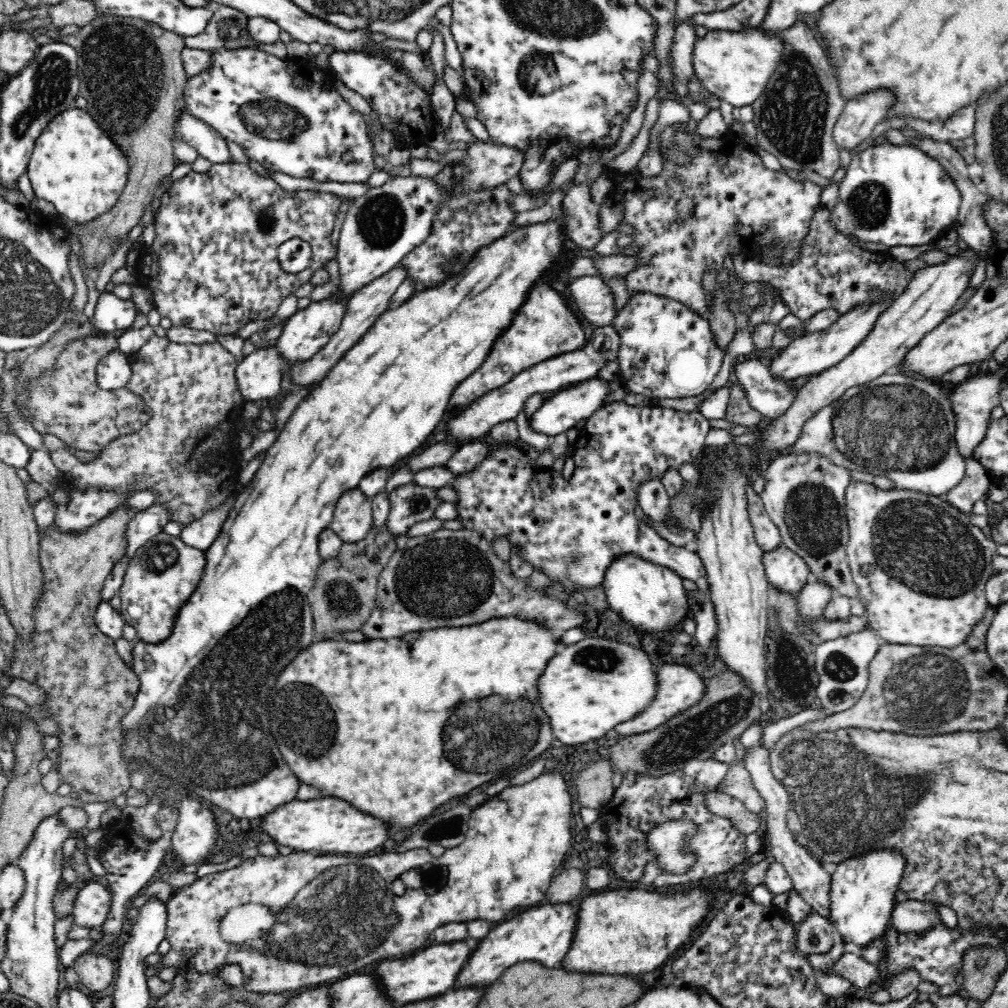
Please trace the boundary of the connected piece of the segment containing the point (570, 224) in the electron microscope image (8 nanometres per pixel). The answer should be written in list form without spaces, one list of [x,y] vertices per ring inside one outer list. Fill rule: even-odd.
[[[581,184],[570,187],[563,200],[568,238],[582,249],[594,250],[607,235],[600,221],[601,205],[593,202],[590,188]]]

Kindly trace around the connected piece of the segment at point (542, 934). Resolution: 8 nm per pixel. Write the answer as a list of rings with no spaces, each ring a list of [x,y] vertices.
[[[550,901],[532,905],[521,914],[495,925],[482,940],[479,940],[475,952],[468,958],[453,988],[470,985],[489,986],[516,963],[540,960],[546,966],[556,966],[566,958],[576,928],[578,928],[576,905],[570,902]]]

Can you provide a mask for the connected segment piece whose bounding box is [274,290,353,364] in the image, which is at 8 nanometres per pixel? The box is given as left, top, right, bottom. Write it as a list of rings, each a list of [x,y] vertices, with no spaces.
[[[331,291],[321,301],[311,302],[306,308],[297,310],[287,318],[278,328],[280,338],[274,343],[278,351],[292,364],[296,361],[309,359],[312,355],[328,344],[330,338],[340,328],[344,316],[348,314],[349,298],[353,295],[338,295],[340,291]]]

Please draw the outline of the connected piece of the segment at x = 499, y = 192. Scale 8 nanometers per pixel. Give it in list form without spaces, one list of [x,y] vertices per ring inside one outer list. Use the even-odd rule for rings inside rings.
[[[502,184],[492,190],[470,192],[466,196],[456,194],[450,198],[435,217],[431,236],[400,262],[408,268],[408,277],[416,281],[415,291],[436,286],[446,276],[460,272],[470,262],[471,256],[482,250],[482,246],[504,236],[508,229],[513,229],[511,222],[516,213],[512,213],[508,207],[512,195]]]

